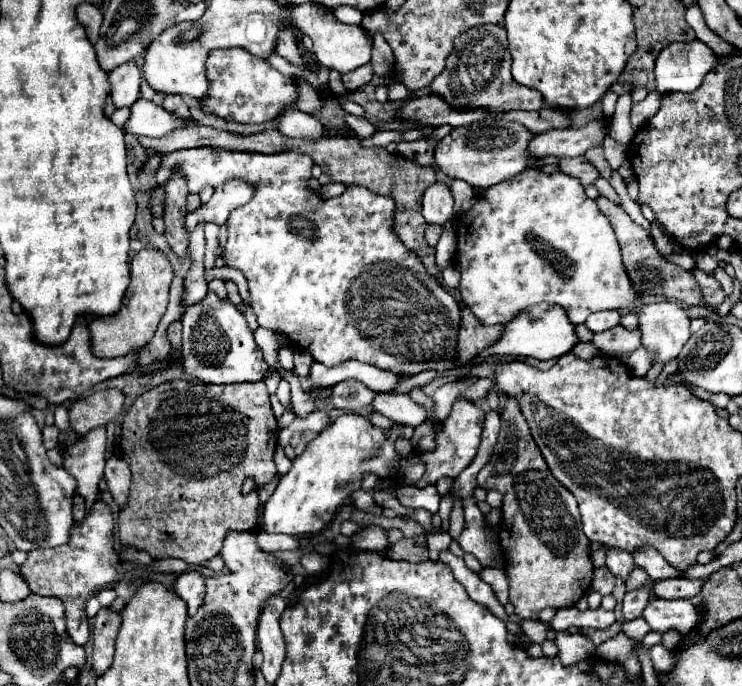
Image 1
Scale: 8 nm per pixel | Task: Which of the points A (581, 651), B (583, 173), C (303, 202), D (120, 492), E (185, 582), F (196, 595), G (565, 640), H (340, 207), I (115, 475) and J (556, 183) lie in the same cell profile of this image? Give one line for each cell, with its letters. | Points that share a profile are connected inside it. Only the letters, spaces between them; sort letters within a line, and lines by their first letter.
A G
B
C H
D I
E F
J

